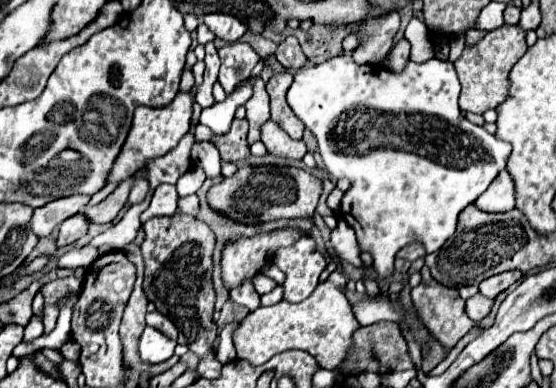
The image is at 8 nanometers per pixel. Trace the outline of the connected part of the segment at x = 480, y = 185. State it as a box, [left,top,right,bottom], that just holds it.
[287,54,511,280]

